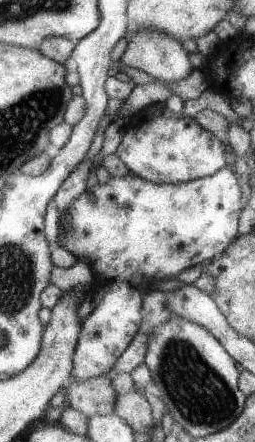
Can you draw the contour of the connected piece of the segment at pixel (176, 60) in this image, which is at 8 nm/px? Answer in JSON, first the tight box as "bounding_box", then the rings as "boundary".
{"bounding_box":[118,30,194,84],"boundary":[[[151,30],[142,31],[128,44],[118,61],[166,84],[181,82],[194,71],[187,46]]]}

